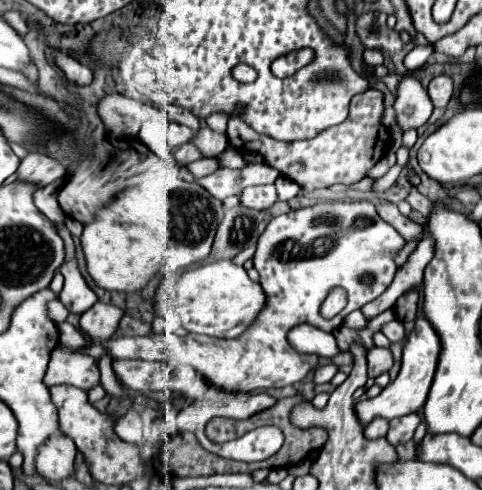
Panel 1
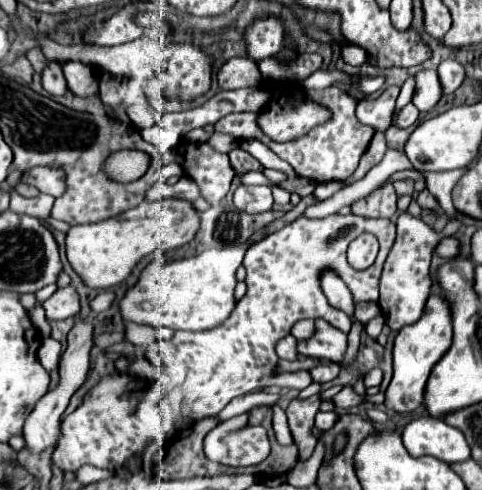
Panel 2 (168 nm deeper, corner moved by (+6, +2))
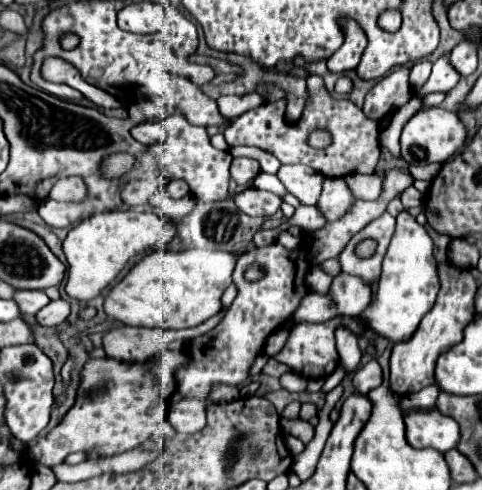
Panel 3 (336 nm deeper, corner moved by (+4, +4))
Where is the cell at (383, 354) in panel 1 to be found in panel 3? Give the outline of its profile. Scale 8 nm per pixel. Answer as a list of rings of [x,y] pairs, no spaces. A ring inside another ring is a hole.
[[[282,417],[280,423],[282,423],[282,431],[286,435],[294,435],[294,437],[298,437],[304,443],[310,443],[312,437],[314,437],[314,425],[310,425],[308,421],[304,421],[300,417],[294,417],[294,419]]]

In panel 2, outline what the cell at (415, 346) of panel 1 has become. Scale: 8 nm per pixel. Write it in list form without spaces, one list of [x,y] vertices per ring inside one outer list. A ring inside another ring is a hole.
[[[432,295],[418,323],[398,331],[394,339],[394,377],[386,389],[386,407],[398,413],[410,413],[424,403],[424,387],[432,367],[452,345],[452,311],[442,295]]]

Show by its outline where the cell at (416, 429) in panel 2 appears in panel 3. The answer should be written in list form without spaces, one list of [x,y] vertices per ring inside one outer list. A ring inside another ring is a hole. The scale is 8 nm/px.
[[[436,409],[410,411],[404,415],[406,439],[414,449],[432,447],[440,453],[456,449],[460,443],[460,425]]]

